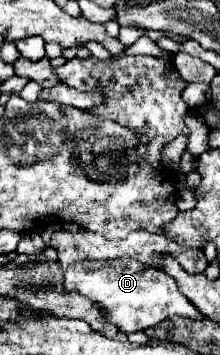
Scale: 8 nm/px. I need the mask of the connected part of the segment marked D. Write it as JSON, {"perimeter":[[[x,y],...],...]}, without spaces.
{"perimeter":[[[86,259],[80,269],[70,267],[64,275],[64,291],[66,293],[80,293],[88,297],[92,303],[100,305],[100,313],[106,319],[120,327],[124,333],[132,333],[138,329],[154,327],[156,323],[172,317],[182,315],[188,319],[202,319],[204,315],[178,291],[176,281],[168,277],[160,269],[144,267],[134,259],[112,259],[112,261],[92,261]]]}

